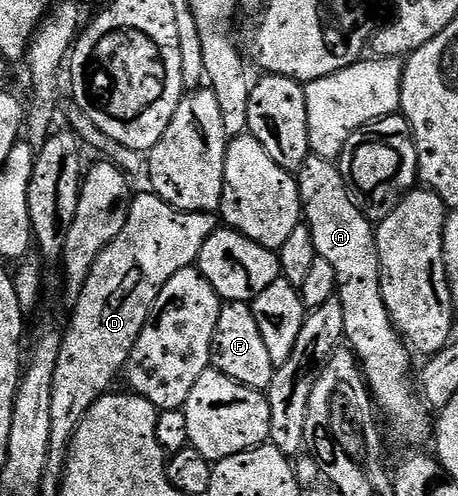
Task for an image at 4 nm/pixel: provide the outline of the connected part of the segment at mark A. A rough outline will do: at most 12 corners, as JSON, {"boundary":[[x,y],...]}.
{"boundary":[[333,161],[298,183],[316,255],[334,266],[344,340],[408,446],[430,412],[380,293],[373,221]]}

